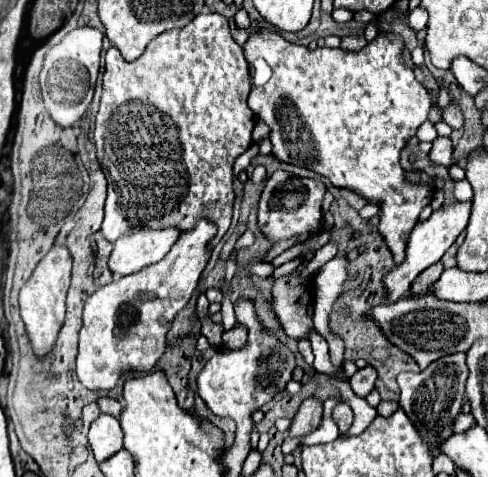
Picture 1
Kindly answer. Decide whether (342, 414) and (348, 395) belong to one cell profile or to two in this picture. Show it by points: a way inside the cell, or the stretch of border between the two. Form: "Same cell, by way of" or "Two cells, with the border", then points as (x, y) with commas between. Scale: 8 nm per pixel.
Two cells, with the border (342, 435), (345, 435), (349, 431), (354, 421), (353, 410), (350, 408), (350, 405), (344, 401)

